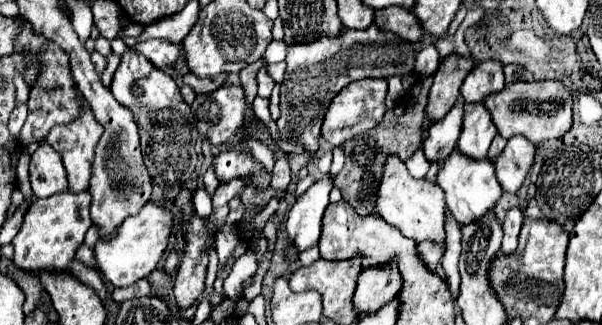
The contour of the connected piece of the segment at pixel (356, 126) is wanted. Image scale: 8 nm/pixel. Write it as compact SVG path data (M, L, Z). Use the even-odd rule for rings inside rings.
M362 79L362 81L354 81L350 83L346 89L342 89L342 93L338 93L330 107L326 109L324 121L322 121L322 137L330 143L330 145L342 145L344 141L374 129L384 113L386 113L386 105L384 105L384 97L386 97L386 79Z

